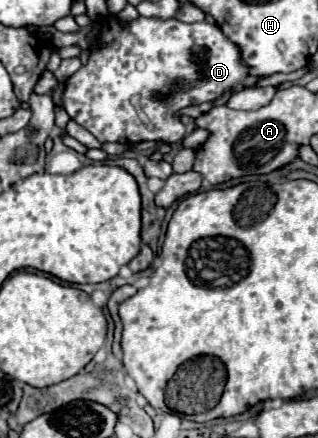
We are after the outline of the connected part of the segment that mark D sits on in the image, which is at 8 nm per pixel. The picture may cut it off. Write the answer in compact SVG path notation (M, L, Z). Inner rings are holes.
M116 17L100 21L100 35L92 47L90 59L68 81L64 91L64 107L72 121L88 129L100 143L136 145L142 141L176 143L184 139L186 129L178 119L178 111L188 105L198 105L218 99L222 93L238 93L254 87L264 77L252 77L248 65L240 61L240 49L220 33L220 27L206 21L182 23L178 19L146 19L138 17L132 23L122 23Z

